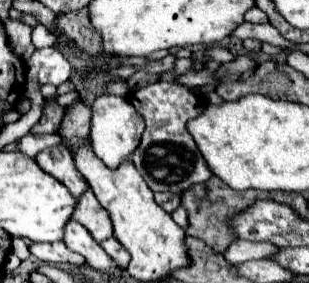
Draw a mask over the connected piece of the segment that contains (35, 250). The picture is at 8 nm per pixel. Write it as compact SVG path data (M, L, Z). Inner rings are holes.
M54 241L54 243L30 243L30 253L42 261L50 263L72 263L72 265L82 265L84 259L82 255L70 251L64 241Z

